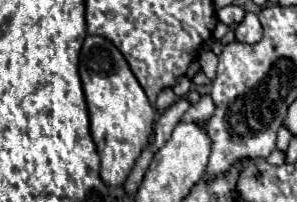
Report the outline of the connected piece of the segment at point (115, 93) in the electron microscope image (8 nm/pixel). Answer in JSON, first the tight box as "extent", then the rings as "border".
{"extent":[79,36,155,186],"border":[[[87,36],[79,58],[79,76],[89,110],[91,136],[101,158],[101,180],[107,186],[123,186],[153,132],[155,108],[125,62],[123,54],[101,36]]]}

